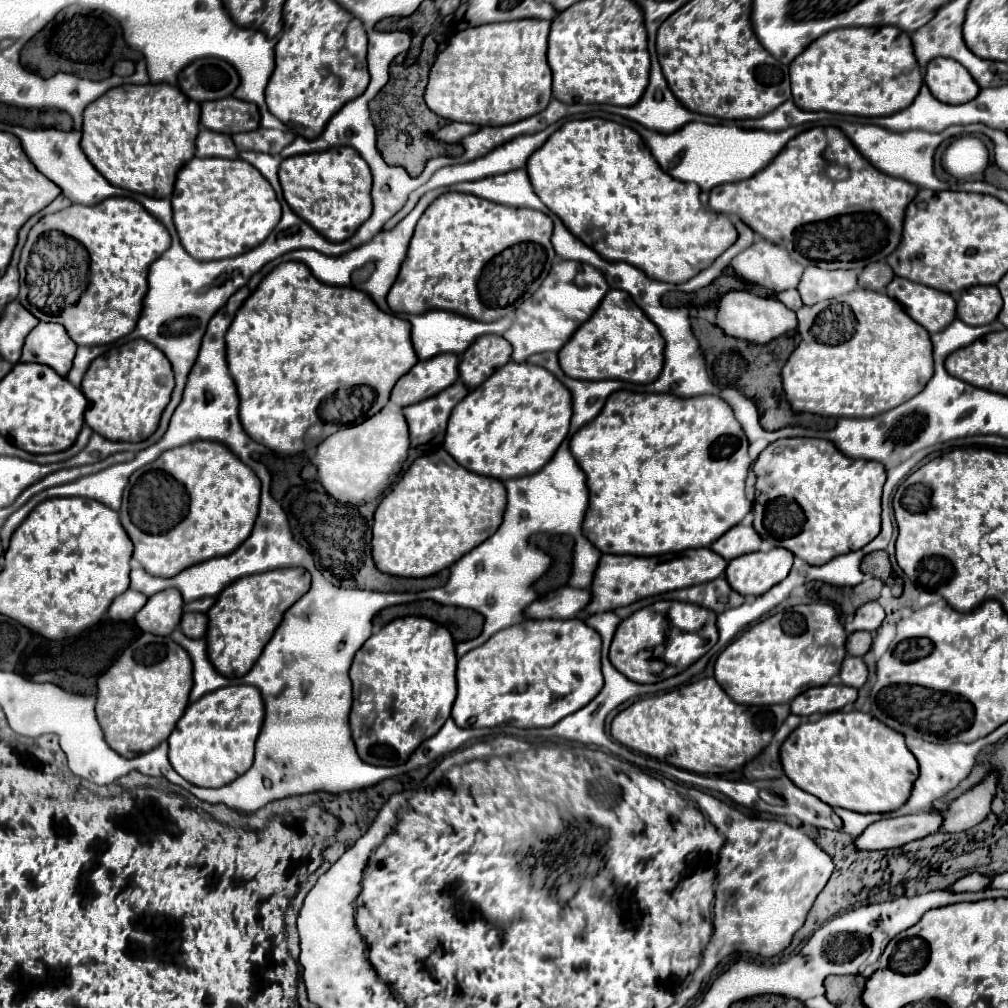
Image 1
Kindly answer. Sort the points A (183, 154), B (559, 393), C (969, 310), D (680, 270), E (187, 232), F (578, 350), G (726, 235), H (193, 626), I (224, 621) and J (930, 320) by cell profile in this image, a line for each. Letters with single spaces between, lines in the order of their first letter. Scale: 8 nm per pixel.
A
B
C
D G
E
F
H
I
J

